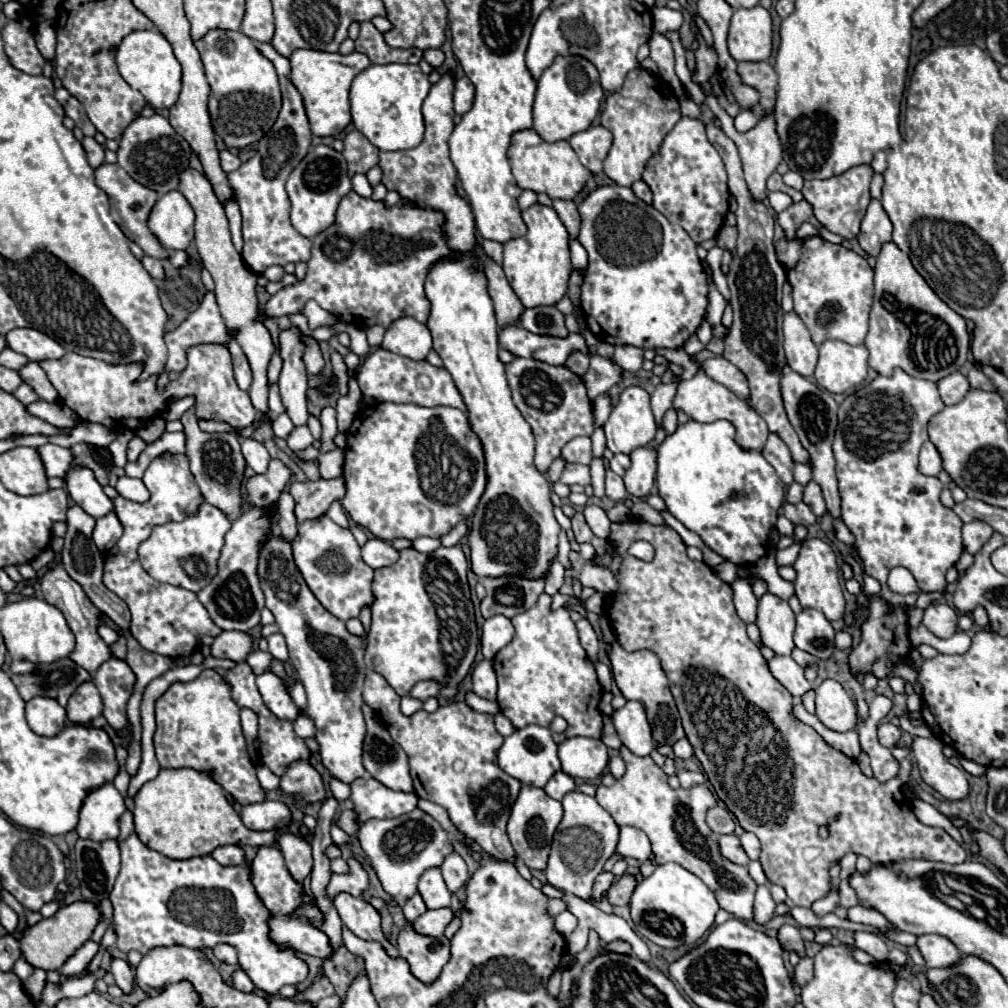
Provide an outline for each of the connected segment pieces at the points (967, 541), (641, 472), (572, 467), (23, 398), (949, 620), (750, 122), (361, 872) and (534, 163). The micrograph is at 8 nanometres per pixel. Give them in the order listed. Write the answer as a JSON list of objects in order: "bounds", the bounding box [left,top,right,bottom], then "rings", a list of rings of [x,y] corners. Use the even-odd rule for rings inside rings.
[{"bounds":[962,520,994,554],"rings":[[[972,520],[972,522],[964,524],[964,528],[962,528],[964,550],[970,554],[976,554],[984,546],[984,542],[992,536],[992,532],[994,532],[994,528],[982,520]]]},{"bounds":[624,430,666,496],"rings":[[[658,430],[656,438],[652,442],[648,442],[646,446],[636,448],[630,454],[632,466],[626,470],[624,474],[624,484],[628,494],[632,496],[648,496],[652,486],[654,486],[654,478],[656,478],[656,468],[658,468],[658,446],[664,442],[666,432]]]},{"bounds":[566,464,590,486],"rings":[[[566,464],[566,486],[572,486],[572,484],[590,484],[590,474],[588,474],[588,466],[584,464]]]},{"bounds":[14,384,38,404],"rings":[[[20,384],[16,390],[14,390],[14,398],[18,398],[22,404],[32,404],[38,400],[36,392],[28,386],[28,384]]]},{"bounds":[924,602,956,638],"rings":[[[934,602],[924,610],[924,626],[938,638],[950,638],[956,632],[956,612],[942,602]]]},{"bounds":[734,110,758,132],"rings":[[[740,110],[740,114],[734,118],[734,126],[736,126],[738,132],[748,132],[756,124],[758,124],[756,116],[752,116],[752,112],[746,112],[746,110]]]},{"bounds":[326,858,369,900],"rings":[[[354,858],[349,859],[350,872],[346,876],[332,876],[326,886],[326,896],[334,900],[338,894],[348,892],[352,896],[360,896],[369,885],[369,878],[362,865]]]},{"bounds":[508,130,590,200],"rings":[[[518,130],[512,136],[512,144],[508,148],[508,160],[512,166],[512,174],[520,188],[534,190],[534,192],[546,192],[552,200],[574,200],[578,192],[584,188],[590,172],[580,164],[576,152],[566,140],[560,142],[546,142],[542,140],[536,130]]]}]

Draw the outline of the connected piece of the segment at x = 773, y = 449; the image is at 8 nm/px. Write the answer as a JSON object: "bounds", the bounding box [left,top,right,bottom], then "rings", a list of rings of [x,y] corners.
{"bounds":[762,436,792,484],"rings":[[[768,436],[766,440],[766,446],[762,450],[762,456],[774,466],[776,474],[780,476],[780,480],[784,484],[792,484],[792,456],[788,452],[788,446],[778,438],[778,436]]]}

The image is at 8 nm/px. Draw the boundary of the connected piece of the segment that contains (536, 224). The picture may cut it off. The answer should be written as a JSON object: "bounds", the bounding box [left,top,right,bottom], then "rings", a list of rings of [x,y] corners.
{"bounds":[504,204,568,308],"rings":[[[532,204],[522,210],[522,220],[528,228],[526,234],[504,244],[504,274],[526,308],[556,304],[564,296],[564,284],[568,284],[568,232],[550,206]]]}

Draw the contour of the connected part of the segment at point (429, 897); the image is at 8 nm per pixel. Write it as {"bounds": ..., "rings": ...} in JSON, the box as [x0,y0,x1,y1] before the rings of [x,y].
{"bounds":[418,868,452,908],"rings":[[[428,868],[418,882],[418,892],[422,894],[428,908],[444,908],[450,906],[452,892],[444,884],[440,868]]]}

